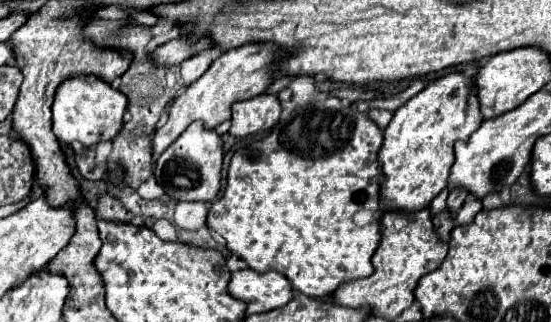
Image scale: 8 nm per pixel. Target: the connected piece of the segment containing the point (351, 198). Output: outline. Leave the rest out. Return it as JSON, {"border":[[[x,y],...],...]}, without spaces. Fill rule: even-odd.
{"border":[[[327,98],[311,106],[295,108],[279,120],[273,130],[257,142],[239,148],[229,164],[229,182],[219,200],[207,214],[207,226],[227,240],[227,248],[237,254],[255,272],[275,270],[287,276],[293,288],[313,298],[335,292],[345,280],[365,278],[373,272],[371,256],[379,246],[379,182],[377,150],[383,132],[361,112],[341,106],[339,98]],[[359,210],[369,210],[371,220],[365,226],[355,224]]]}

